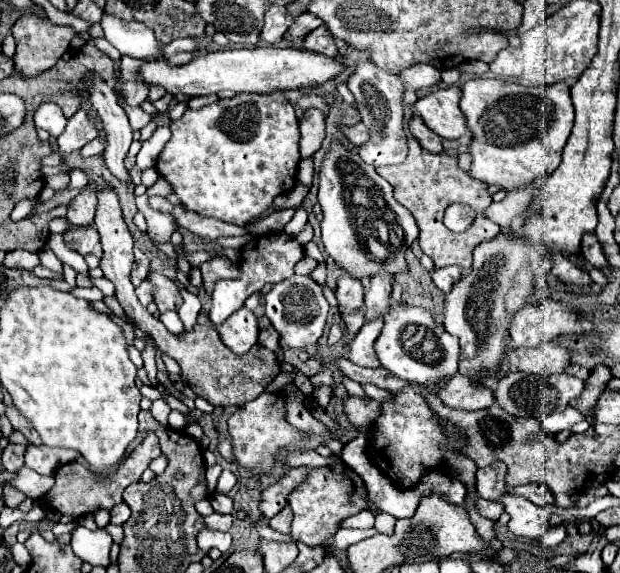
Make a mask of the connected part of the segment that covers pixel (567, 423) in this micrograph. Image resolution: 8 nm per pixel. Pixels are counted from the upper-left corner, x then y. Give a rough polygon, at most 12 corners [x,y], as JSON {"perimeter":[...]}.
{"perimeter":[[577,409],[551,413],[541,419],[541,437],[555,437],[563,429],[585,421]]}

